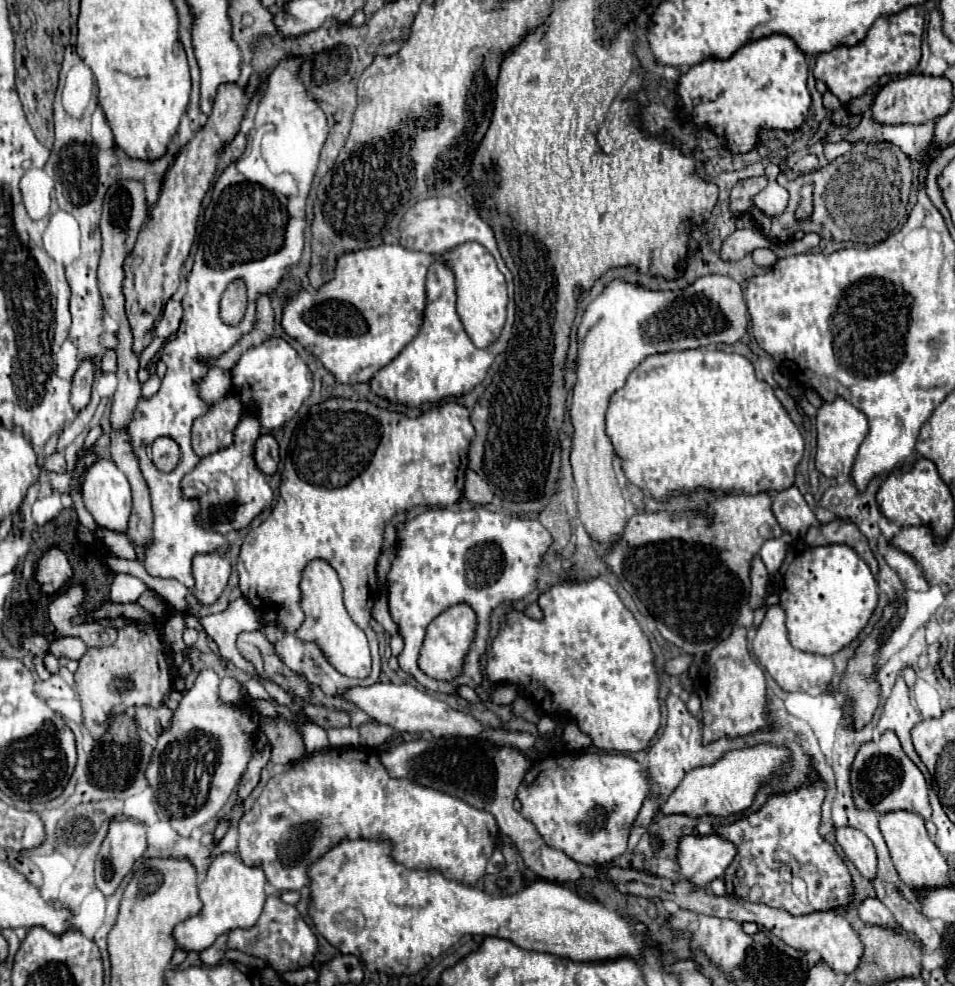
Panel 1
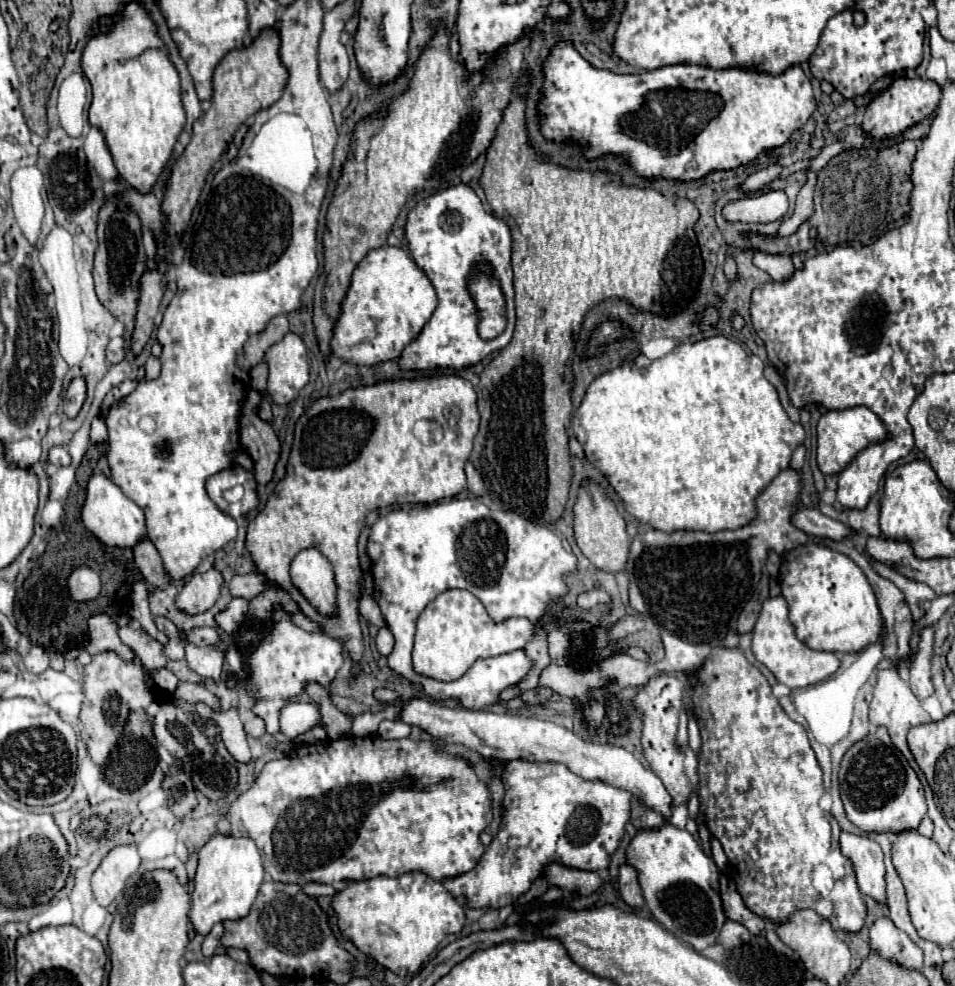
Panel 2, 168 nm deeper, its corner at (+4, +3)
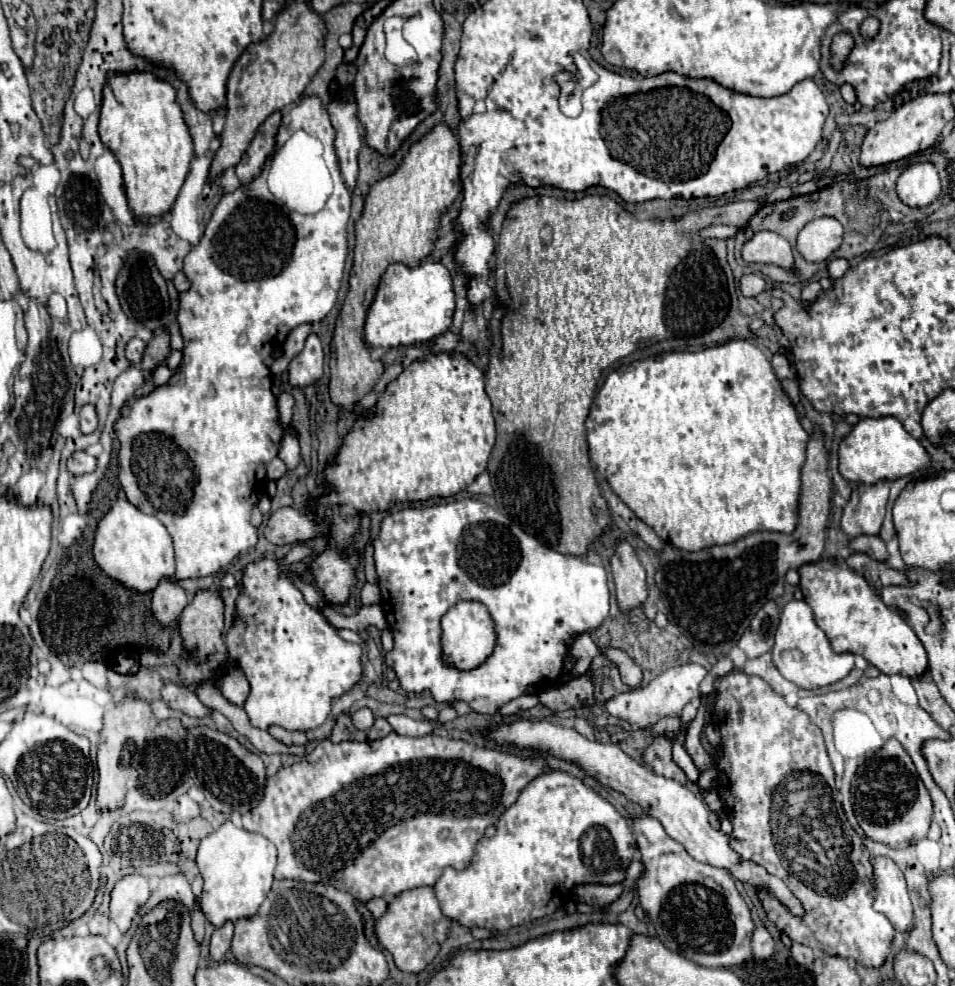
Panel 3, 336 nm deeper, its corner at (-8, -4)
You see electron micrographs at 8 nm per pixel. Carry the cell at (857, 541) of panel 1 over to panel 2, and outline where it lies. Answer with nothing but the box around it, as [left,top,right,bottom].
[817,539,913,663]

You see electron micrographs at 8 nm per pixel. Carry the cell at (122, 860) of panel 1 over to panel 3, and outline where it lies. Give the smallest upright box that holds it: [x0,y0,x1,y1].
[111,874,149,932]

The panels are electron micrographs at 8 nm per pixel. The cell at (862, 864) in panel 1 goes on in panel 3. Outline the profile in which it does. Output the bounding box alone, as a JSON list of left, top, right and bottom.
[873,856,913,932]

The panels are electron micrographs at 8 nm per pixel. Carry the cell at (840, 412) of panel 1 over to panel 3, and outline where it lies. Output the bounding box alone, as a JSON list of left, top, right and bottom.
[839,418,931,484]

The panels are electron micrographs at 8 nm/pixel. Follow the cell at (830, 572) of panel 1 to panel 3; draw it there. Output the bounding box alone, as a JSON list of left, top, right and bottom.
[799,558,927,678]

